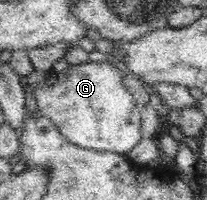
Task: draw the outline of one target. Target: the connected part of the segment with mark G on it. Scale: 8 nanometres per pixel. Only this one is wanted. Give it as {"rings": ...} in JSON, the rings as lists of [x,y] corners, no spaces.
{"rings":[[[109,59],[103,62],[69,64],[61,72],[51,69],[47,72],[46,78],[36,84],[36,109],[57,126],[58,133],[69,143],[85,149],[126,155],[141,141],[141,117],[133,95],[123,84],[123,77],[124,70],[121,66],[115,61],[110,62]]]}

